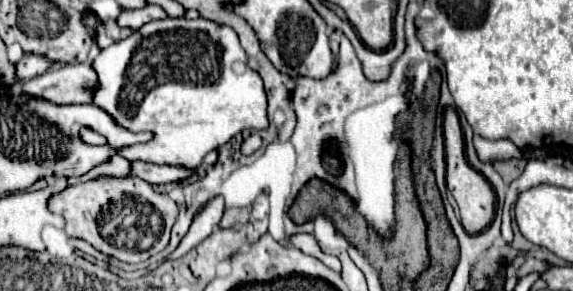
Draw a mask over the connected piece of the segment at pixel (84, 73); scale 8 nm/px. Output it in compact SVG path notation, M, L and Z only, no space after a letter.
M59 64L45 74L23 82L25 94L39 96L55 104L89 104L93 100L93 90L97 90L97 74L91 64Z

